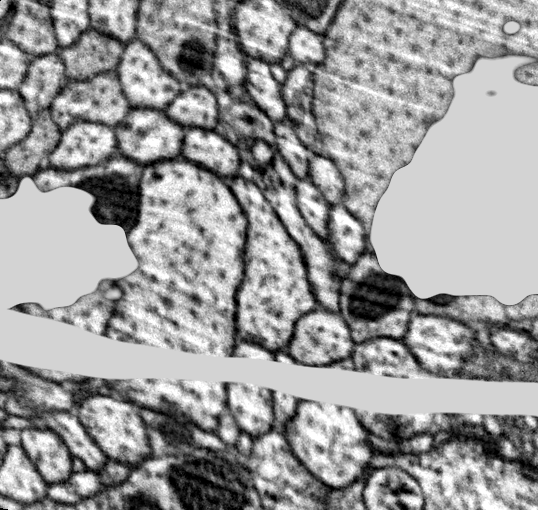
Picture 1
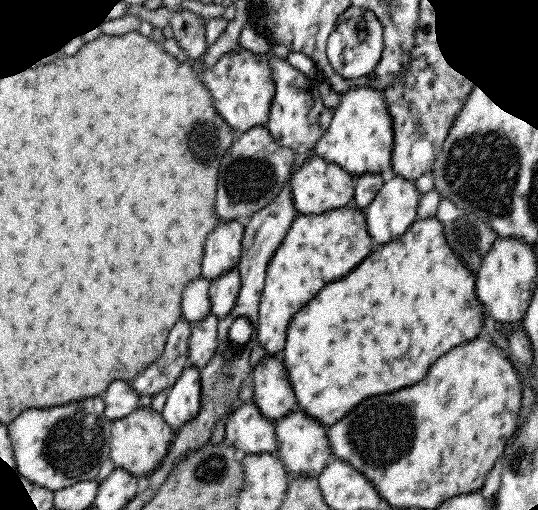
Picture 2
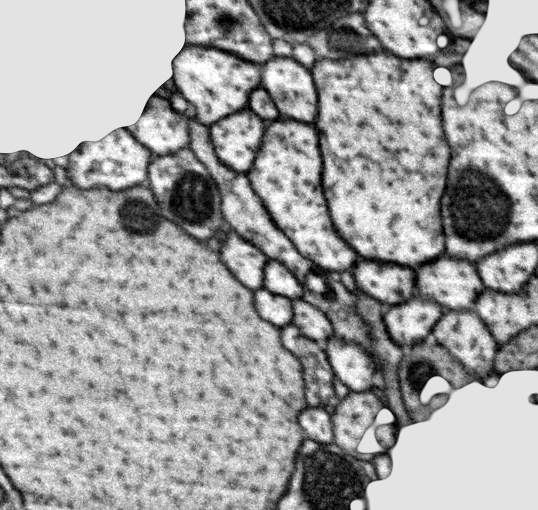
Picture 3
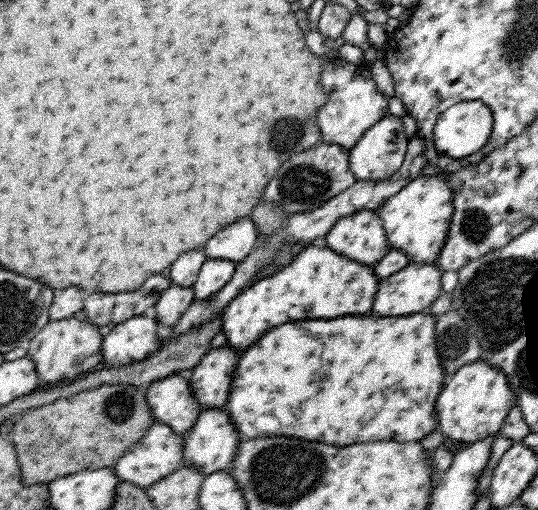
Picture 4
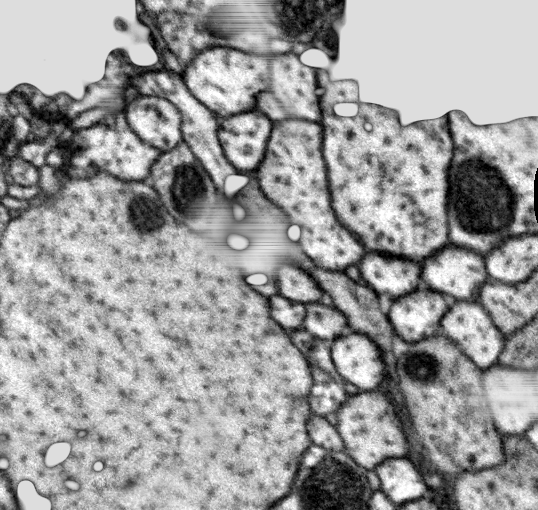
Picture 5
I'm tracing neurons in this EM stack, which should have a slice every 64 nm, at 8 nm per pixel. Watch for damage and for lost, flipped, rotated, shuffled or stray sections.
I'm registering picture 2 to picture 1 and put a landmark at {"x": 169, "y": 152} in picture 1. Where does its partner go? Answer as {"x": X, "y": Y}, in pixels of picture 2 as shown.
{"x": 296, "y": 418}

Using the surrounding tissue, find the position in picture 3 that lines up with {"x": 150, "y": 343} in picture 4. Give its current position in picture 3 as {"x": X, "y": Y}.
{"x": 356, "y": 343}

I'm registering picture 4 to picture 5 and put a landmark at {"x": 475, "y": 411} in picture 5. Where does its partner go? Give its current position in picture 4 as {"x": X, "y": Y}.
{"x": 77, "y": 459}

